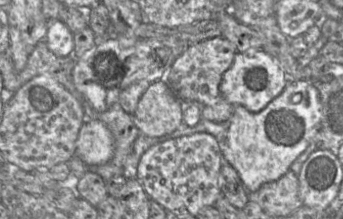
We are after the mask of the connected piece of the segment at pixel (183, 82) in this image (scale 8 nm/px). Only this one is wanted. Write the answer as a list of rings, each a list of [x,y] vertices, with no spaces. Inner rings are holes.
[[[221,35],[190,45],[170,67],[168,85],[180,100],[193,100],[202,106],[211,104],[220,96],[222,78],[236,53],[235,46]]]

